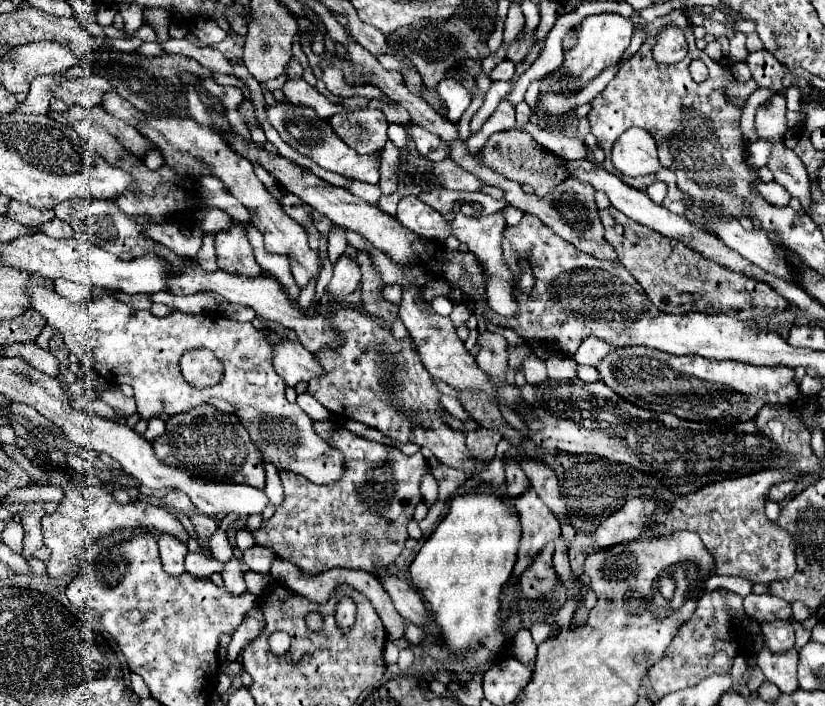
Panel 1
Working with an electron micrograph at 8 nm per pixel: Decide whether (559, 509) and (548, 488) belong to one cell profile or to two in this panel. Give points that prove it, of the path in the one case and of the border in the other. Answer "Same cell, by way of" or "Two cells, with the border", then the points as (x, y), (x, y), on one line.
Same cell, by way of (549, 499)

